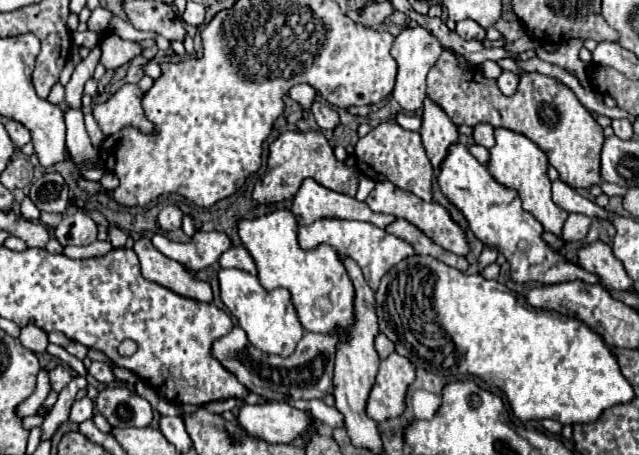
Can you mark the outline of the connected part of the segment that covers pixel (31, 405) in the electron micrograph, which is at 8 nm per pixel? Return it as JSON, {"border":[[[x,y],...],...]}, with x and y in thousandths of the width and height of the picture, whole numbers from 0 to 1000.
{"border":[[[64,813],[61,826],[58,826],[58,853],[55,853],[55,862],[39,884],[33,884],[27,892],[27,914],[30,919],[52,914],[61,901],[61,892],[67,888],[67,879],[74,875],[74,866],[77,866],[77,822],[70,813]]]}

